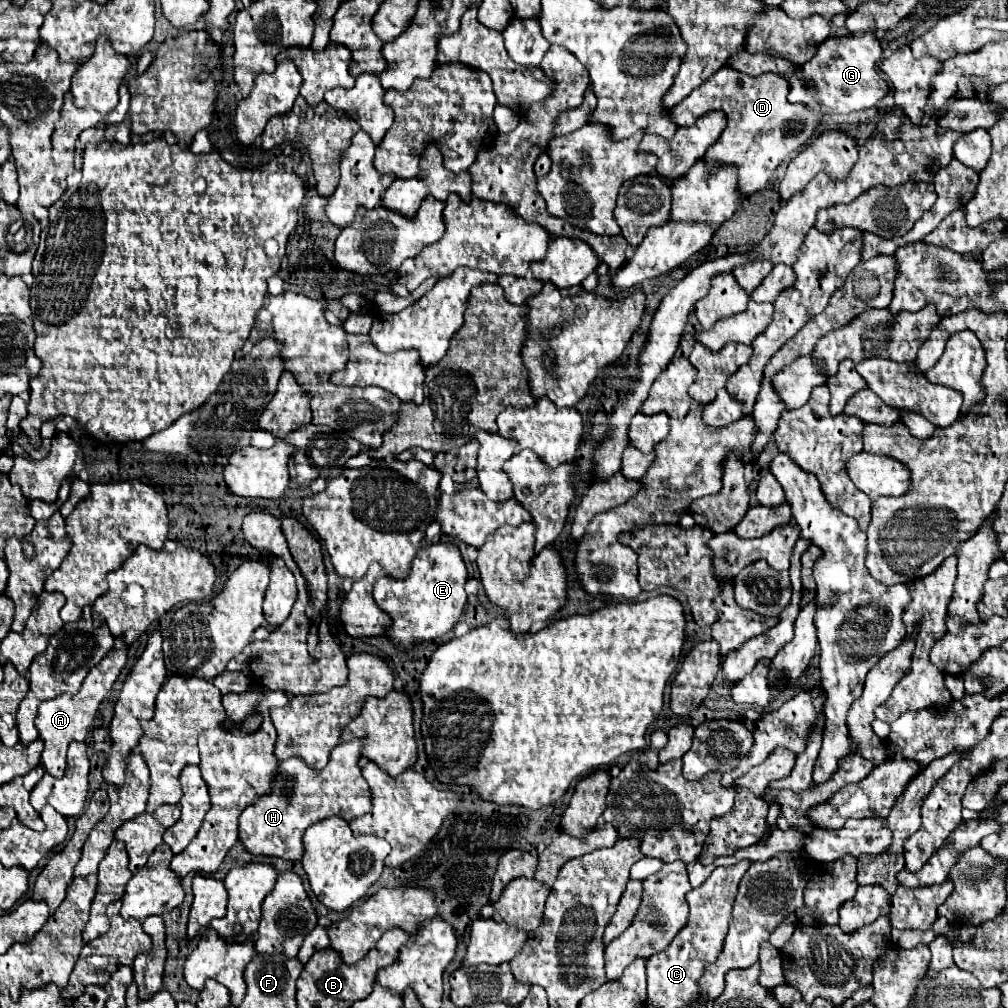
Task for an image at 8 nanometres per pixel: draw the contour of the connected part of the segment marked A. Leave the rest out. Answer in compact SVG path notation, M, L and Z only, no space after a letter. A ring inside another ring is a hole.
M115 638L115 644L113 644L111 652L107 652L107 656L103 656L103 660L95 668L91 668L91 672L87 674L87 680L83 680L83 686L81 686L81 690L77 694L73 694L73 696L63 694L63 696L59 696L55 700L39 704L39 714L37 714L35 726L39 730L39 738L45 744L43 754L41 754L41 766L45 768L47 774L51 774L55 778L61 778L65 774L67 746L73 740L83 742L87 738L87 732L89 732L89 728L91 728L91 724L95 720L97 708L103 702L105 694L111 690L117 676L121 674L125 662L127 662L127 648L125 648L121 638Z

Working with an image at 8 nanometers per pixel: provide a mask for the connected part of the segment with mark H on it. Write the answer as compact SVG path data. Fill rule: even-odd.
M363 740L337 744L323 770L311 770L301 758L289 758L279 764L279 774L273 782L273 794L261 796L253 806L245 808L239 816L239 840L253 856L273 856L297 862L303 858L303 834L305 830L329 816L339 816L351 822L371 812L371 792L361 776L361 746ZM283 780L291 782L291 796L283 792Z

